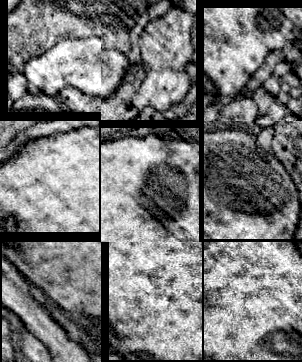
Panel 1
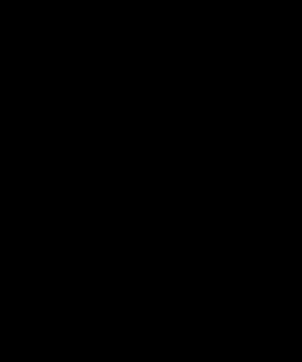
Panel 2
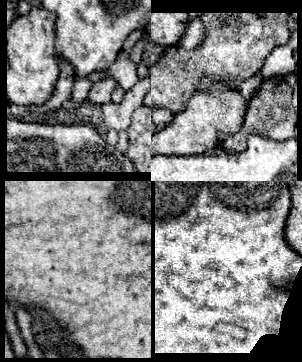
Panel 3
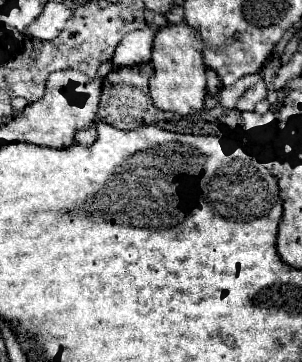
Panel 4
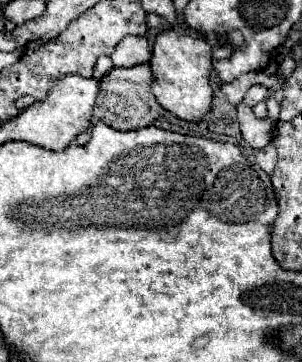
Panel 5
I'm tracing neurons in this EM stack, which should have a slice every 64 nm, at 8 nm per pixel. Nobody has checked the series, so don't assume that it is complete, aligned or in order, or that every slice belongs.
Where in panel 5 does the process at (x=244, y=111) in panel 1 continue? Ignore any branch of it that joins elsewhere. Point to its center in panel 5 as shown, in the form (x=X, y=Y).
(x=258, y=93)

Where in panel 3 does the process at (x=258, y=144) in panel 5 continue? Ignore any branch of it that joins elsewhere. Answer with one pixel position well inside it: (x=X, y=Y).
(x=117, y=117)

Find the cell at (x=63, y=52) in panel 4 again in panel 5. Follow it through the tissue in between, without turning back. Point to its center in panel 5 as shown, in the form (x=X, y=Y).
(x=96, y=34)

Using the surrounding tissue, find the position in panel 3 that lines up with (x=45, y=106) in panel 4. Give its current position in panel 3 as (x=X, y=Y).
(x=190, y=119)

